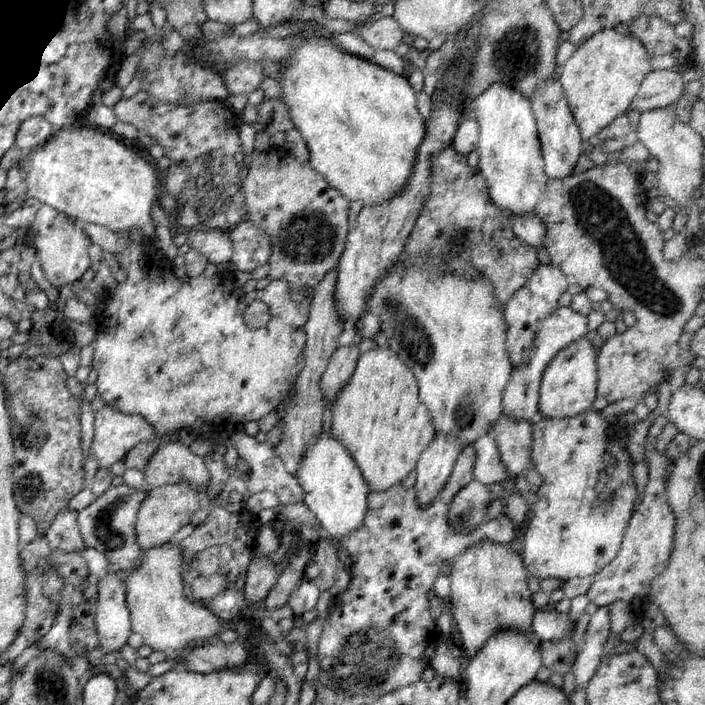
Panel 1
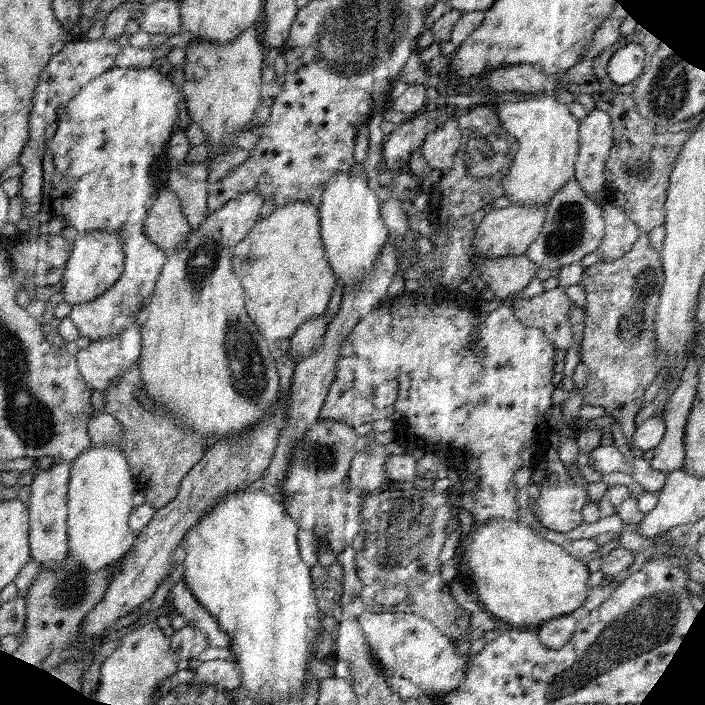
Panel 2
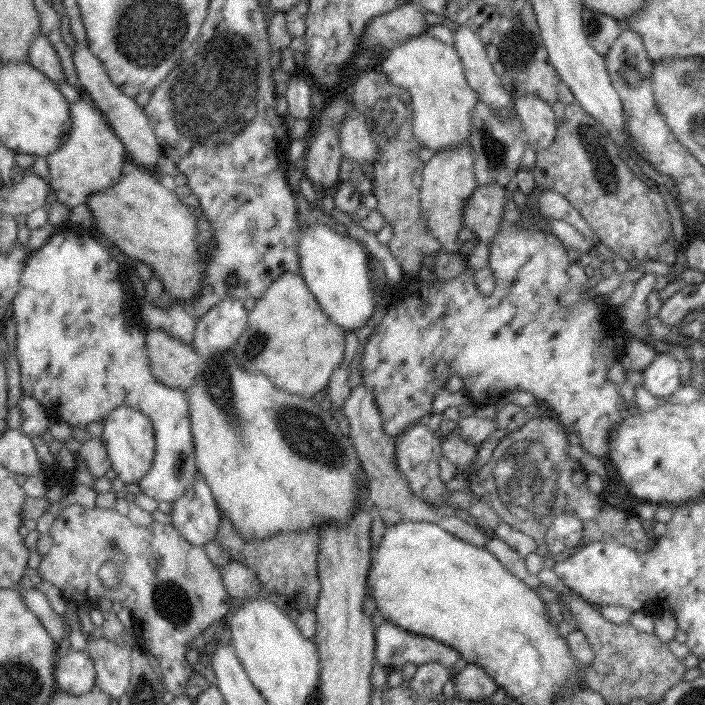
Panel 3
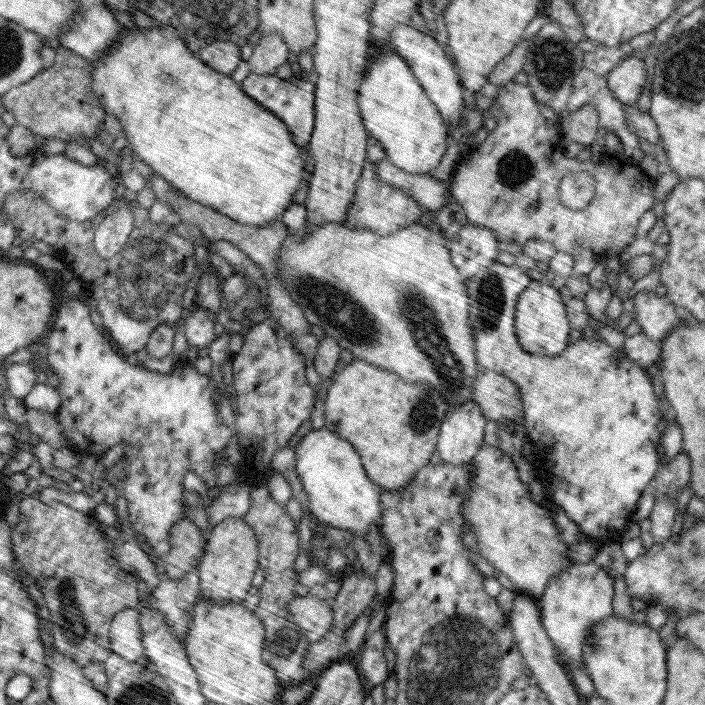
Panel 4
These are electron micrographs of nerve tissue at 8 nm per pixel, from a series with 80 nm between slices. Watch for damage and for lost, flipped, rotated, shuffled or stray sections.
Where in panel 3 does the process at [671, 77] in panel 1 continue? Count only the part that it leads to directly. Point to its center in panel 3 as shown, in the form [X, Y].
[181, 704]

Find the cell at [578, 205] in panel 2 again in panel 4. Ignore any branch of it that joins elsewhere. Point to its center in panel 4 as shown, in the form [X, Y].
[175, 599]

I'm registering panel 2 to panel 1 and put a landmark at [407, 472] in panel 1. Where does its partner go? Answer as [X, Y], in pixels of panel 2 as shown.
[273, 208]

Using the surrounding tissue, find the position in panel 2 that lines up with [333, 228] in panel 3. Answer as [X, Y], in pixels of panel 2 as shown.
[373, 202]

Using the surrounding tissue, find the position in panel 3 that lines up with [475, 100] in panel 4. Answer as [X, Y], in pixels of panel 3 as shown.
[213, 681]

